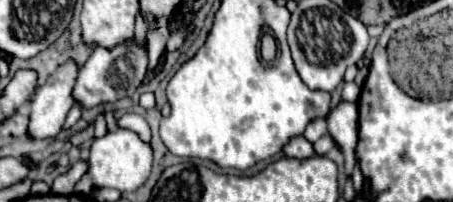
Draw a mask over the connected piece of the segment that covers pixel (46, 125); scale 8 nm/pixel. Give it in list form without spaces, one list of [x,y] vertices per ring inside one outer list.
[[[67,60],[67,64],[61,64],[35,92],[29,116],[29,134],[33,138],[49,138],[63,128],[65,118],[75,104],[75,100],[71,100],[71,88],[75,88],[77,76],[79,64]]]

